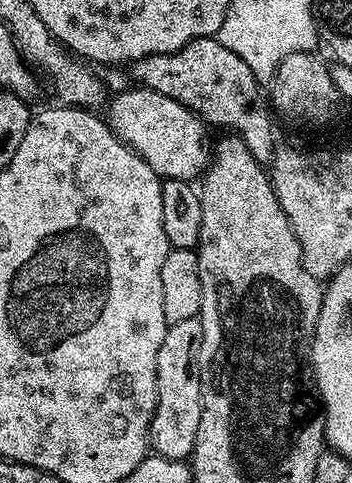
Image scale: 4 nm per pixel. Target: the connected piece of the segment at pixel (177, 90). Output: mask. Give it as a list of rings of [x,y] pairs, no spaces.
[[[216,36],[195,39],[174,53],[140,57],[132,62],[131,69],[138,86],[183,103],[183,107],[197,114],[206,126],[227,125],[231,128],[228,130],[245,140],[247,151],[251,151],[257,161],[272,162],[274,114],[266,90],[262,82],[255,79],[251,67],[247,67],[235,51],[227,51]]]

